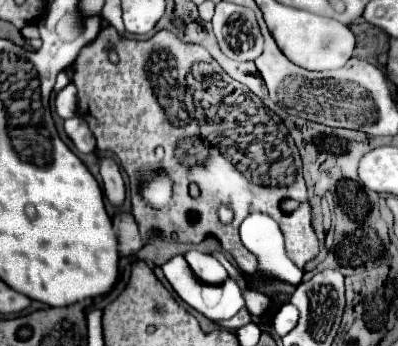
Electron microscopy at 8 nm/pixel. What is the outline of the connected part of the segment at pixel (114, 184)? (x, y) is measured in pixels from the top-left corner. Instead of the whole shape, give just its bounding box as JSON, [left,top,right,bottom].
[101,159,125,207]

